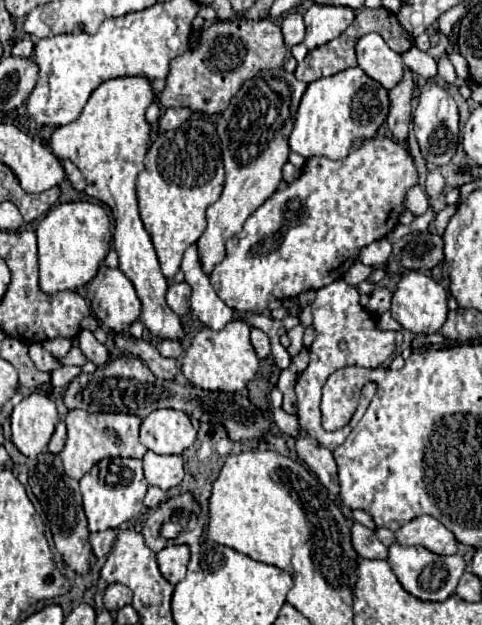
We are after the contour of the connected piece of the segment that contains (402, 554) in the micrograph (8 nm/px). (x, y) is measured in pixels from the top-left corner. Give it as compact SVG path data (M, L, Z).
M397 542L391 544L389 548L389 556L387 556L387 562L393 570L393 574L397 576L397 580L401 582L401 586L421 598L421 600L433 600L433 602L441 602L445 598L449 598L457 584L459 584L459 578L463 576L465 572L465 560L463 556L459 554L453 554L453 556L441 556L441 554L435 554L423 546L399 546Z

